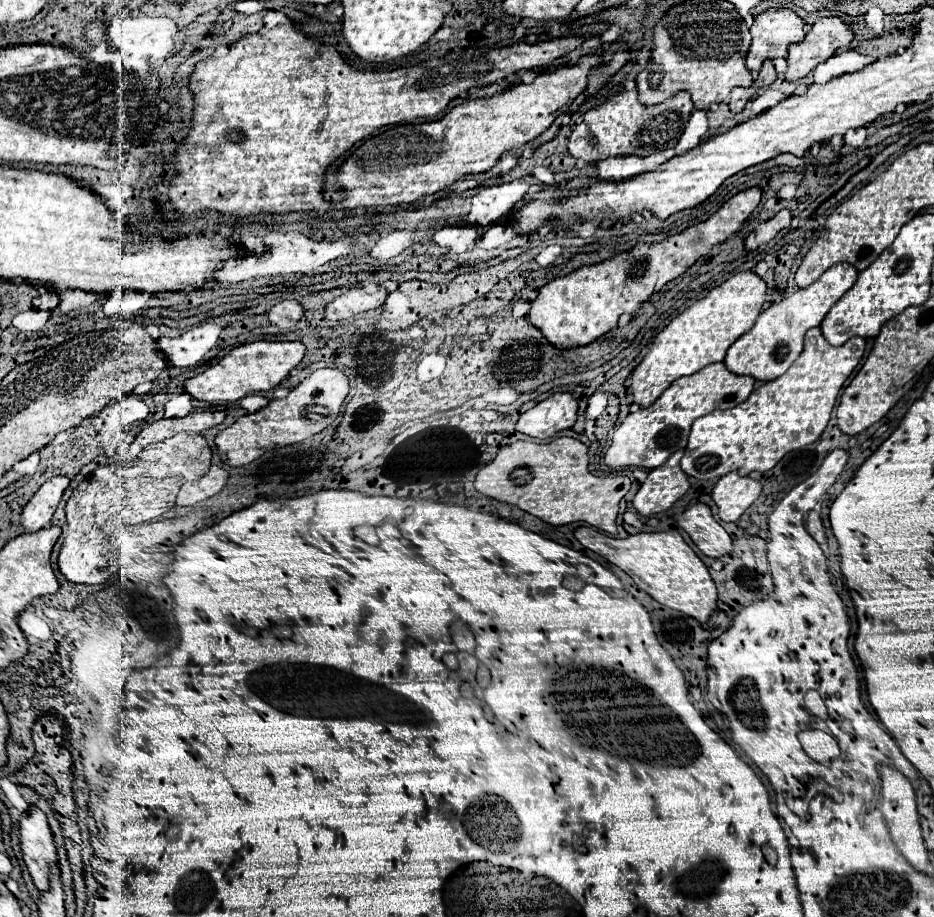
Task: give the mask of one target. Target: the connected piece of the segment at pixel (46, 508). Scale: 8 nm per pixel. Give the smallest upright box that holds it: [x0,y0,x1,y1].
[21,476,71,532]

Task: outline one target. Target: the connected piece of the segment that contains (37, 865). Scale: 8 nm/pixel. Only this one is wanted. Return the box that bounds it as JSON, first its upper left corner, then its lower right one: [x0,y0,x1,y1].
[21,806,57,892]

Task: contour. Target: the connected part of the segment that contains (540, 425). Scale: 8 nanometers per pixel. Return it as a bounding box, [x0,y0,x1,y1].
[517,392,577,440]

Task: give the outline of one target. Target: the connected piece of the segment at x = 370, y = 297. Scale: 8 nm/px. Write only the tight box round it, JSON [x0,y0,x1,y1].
[325,288,387,320]

